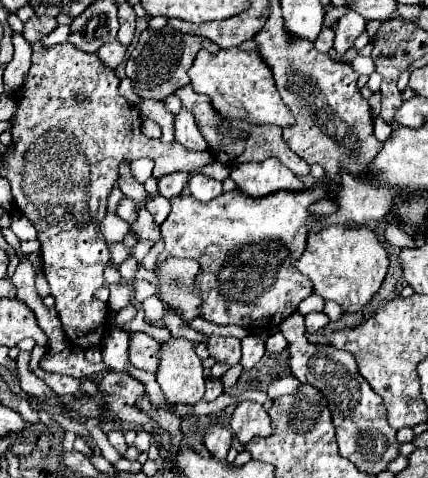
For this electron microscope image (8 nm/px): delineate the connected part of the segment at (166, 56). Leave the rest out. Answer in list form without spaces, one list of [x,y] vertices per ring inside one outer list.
[[[163,27],[159,31],[145,29],[139,35],[139,41],[127,59],[125,71],[127,71],[127,77],[131,79],[137,95],[141,95],[143,99],[159,101],[159,99],[165,99],[167,95],[171,95],[175,89],[189,83],[187,71],[193,65],[197,51],[201,51],[201,49],[207,49],[209,53],[217,53],[221,47],[217,47],[217,43],[211,43],[209,39],[203,39],[199,35],[187,35],[187,33],[175,31],[171,27]]]

